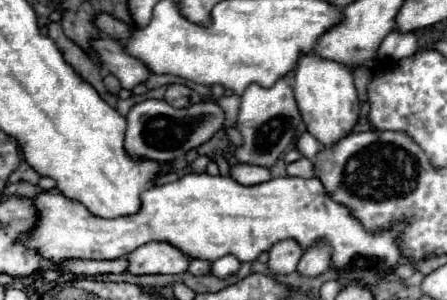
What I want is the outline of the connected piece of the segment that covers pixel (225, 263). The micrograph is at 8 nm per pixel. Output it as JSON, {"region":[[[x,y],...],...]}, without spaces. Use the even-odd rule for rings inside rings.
{"region":[[[227,254],[227,256],[223,256],[223,258],[219,258],[219,260],[215,260],[211,264],[209,274],[217,276],[217,278],[229,278],[229,276],[233,276],[239,270],[239,266],[241,266],[241,262],[235,256]]]}

